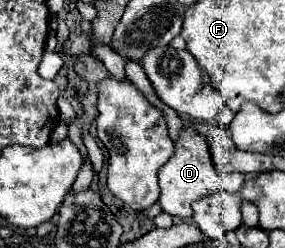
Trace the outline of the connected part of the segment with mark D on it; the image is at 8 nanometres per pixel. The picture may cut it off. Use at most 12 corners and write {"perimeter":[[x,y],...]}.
{"perimeter":[[183,117],[171,159],[159,169],[159,205],[189,221],[191,203],[221,177],[195,119]]}

